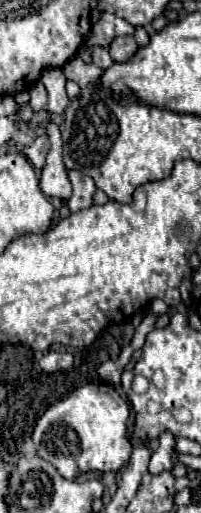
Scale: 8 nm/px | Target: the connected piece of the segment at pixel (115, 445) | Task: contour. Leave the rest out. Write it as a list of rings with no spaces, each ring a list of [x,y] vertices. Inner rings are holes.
[[[88,383],[66,399],[54,403],[36,423],[32,441],[38,455],[52,463],[60,475],[74,481],[76,475],[88,471],[118,471],[128,463],[132,445],[126,433],[126,423],[130,417],[130,405],[122,399],[112,385]]]

